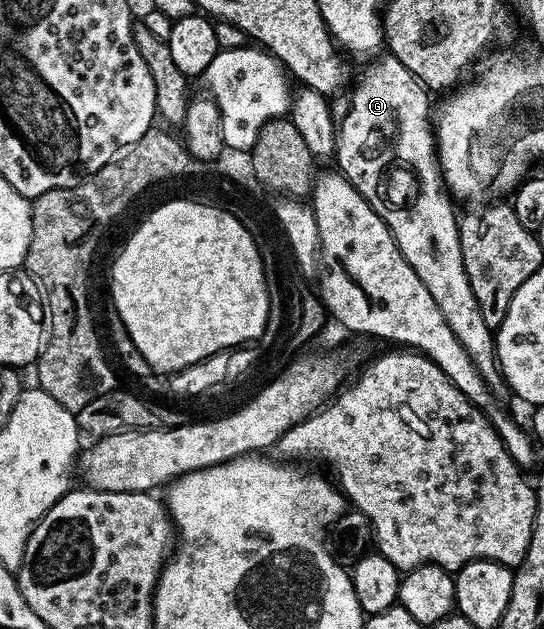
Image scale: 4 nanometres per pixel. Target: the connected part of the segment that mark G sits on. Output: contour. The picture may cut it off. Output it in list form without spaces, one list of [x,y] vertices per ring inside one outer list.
[[[381,54],[370,59],[369,62],[370,64],[358,74],[357,81],[355,81],[356,76],[352,81],[353,89],[351,89],[351,84],[348,91],[338,95],[331,104],[333,120],[337,124],[335,130],[336,167],[342,176],[348,178],[351,186],[355,186],[355,190],[359,190],[363,198],[367,198],[371,210],[375,210],[375,214],[383,218],[403,258],[407,258],[411,270],[419,274],[419,282],[423,282],[431,298],[435,298],[435,306],[439,306],[439,314],[443,314],[447,326],[451,326],[451,334],[459,338],[463,350],[471,354],[471,362],[475,362],[482,378],[490,386],[497,386],[497,383],[500,385],[503,377],[501,369],[497,366],[495,332],[487,326],[487,322],[483,322],[483,310],[479,310],[475,290],[471,290],[471,282],[467,282],[461,253],[459,216],[458,213],[453,213],[454,201],[446,189],[437,158],[431,108],[429,112],[431,93],[419,78],[415,78],[415,74],[411,74],[411,70],[407,70],[407,66],[403,66],[403,62],[399,62],[399,58]]]

